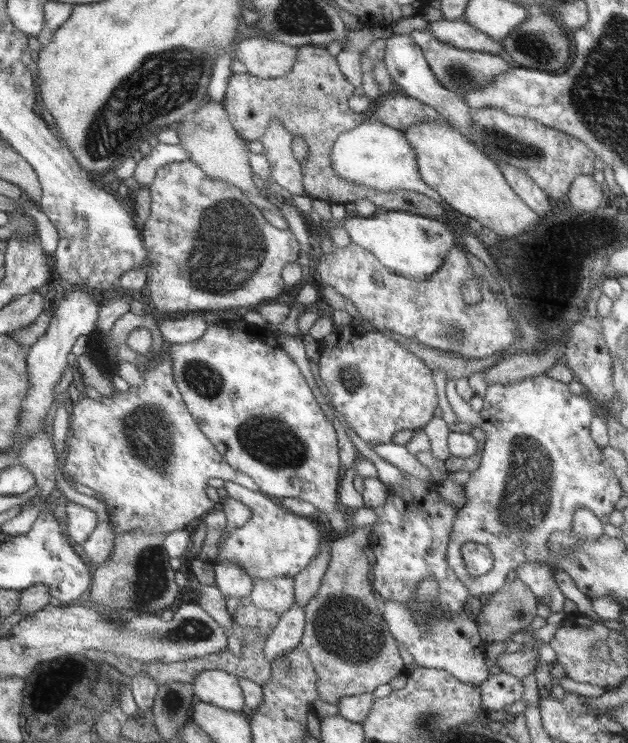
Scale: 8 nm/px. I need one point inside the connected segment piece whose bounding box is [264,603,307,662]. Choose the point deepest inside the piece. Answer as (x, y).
(289, 631)

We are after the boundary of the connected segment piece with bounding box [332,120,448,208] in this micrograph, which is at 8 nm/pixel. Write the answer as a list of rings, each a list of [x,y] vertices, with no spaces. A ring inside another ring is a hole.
[[[366,120],[355,129],[339,136],[332,150],[332,161],[334,161],[335,172],[338,172],[339,177],[344,180],[382,192],[394,192],[399,188],[421,192],[448,208],[439,192],[430,188],[423,180],[419,172],[418,153],[400,129]]]

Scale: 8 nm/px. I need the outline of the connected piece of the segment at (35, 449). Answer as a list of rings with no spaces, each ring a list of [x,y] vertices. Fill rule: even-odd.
[[[51,433],[36,434],[30,442],[24,445],[24,451],[17,458],[15,465],[24,465],[27,469],[30,469],[37,482],[36,485],[41,486],[41,494],[35,501],[39,502],[39,498],[42,498],[42,502],[44,502],[46,496],[56,493],[56,464],[59,464],[59,468],[61,468],[61,457],[54,453],[54,442]]]

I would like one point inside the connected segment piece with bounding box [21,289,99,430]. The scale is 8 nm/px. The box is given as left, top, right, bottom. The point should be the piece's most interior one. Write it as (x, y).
(76, 315)

